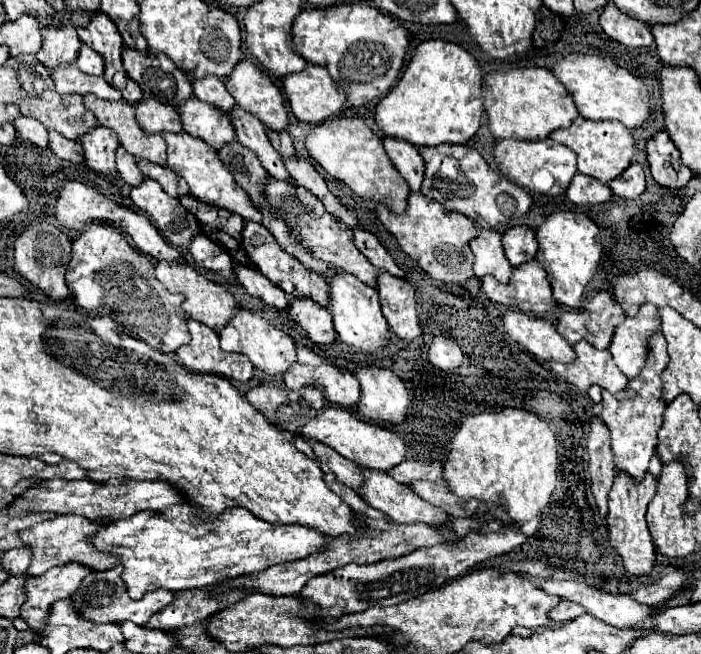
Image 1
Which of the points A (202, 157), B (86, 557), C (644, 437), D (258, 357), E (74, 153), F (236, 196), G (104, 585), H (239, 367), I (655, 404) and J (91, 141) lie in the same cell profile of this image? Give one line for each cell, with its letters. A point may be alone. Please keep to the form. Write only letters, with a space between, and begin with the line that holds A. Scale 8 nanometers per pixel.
A F
B
C I
D
E
G
H
J

